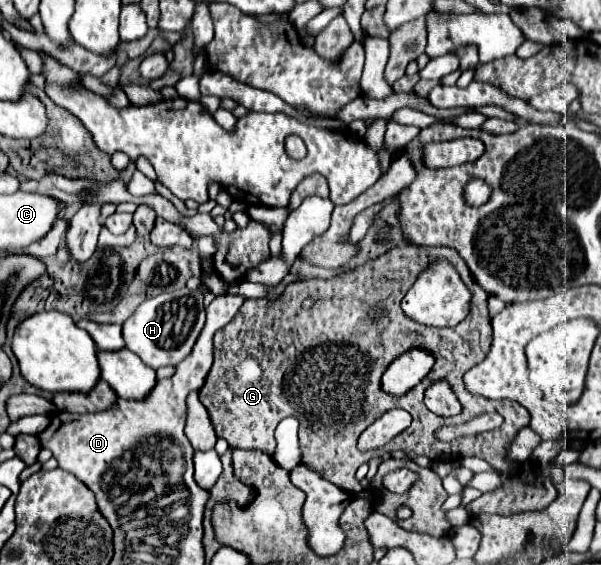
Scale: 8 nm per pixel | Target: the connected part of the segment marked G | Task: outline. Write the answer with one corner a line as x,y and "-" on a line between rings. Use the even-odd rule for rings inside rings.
419,245
393,247
385,255
379,255
375,259
363,263
361,267
347,271
347,273
339,273
331,279
307,279
307,281
289,283
287,289
283,291
281,299
277,299
273,303
267,299
247,299
241,305
239,313
225,327
221,327
215,333
215,337
213,337
213,367
205,379
205,385
199,391
199,399
205,405
205,409
209,411
209,417
211,417
211,423
215,427
217,437
227,439
229,447
259,449
259,451
265,451
267,455
273,455
273,451
275,451
275,437
273,437
275,427
279,425
281,419
293,415
299,421
299,443
301,443
301,451
303,451
303,463
311,469
317,469
333,485
337,485
339,489
349,491
349,493
359,491
359,481
355,477
359,463
365,463
369,457
381,455
383,451
411,449
411,451
425,455
425,457
455,457
455,459
481,457
499,471
499,475
503,477
503,487
497,491
491,491
491,493
483,493
477,501
473,501
469,505
471,515
477,515
477,513
513,515
513,513
523,513
523,511
545,509
555,499
553,485
529,463
527,465
507,463
503,459
505,449
507,449
509,441
513,439
513,435
521,427
529,425
529,411
515,401
493,401
493,399
485,399
485,397
473,397
463,389
463,373
467,369
471,369
473,365
481,363
485,359
485,355
489,353
489,347
491,347
491,321
489,321
489,313
487,313
487,297
489,295
477,285
477,281
473,279
471,271
465,265
465,261
461,259
461,255
451,247
419,247
-
439,257
459,259
457,269
461,273
461,279
467,285
467,289
473,289
471,313
455,329
453,327
449,327
449,329
425,327
425,325
409,319
401,311
401,299
411,289
417,275
423,271
423,267
427,267
429,263
433,263
-
307,297
315,297
315,303
311,309
301,307
301,303
-
375,303
383,303
387,307
387,317
377,321
377,323
367,323
365,321
367,309
-
411,349
439,349
439,359
435,359
433,369
427,373
427,377
417,387
413,387
411,391
407,391
401,397
393,397
381,389
381,375
385,373
385,369
389,367
389,363
393,359
397,359
399,355
403,355
-
437,379
447,379
451,383
457,399
463,405
461,415
439,417
439,415
427,411
427,407
423,403
423,391
427,385
435,383
-
393,407
401,407
401,409
409,411
413,417
413,423
403,433
399,433
391,443
387,443
383,449
359,451
359,447
357,447
359,435
379,415
383,415
385,409
393,409
-
489,411
497,411
503,415
505,421
499,429
493,429
493,431
487,431
481,435
473,435
473,437
465,437
465,439
455,439
451,443
437,441
433,435
441,425
465,423
471,417
481,415
481,413
489,413

